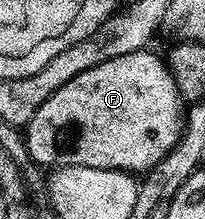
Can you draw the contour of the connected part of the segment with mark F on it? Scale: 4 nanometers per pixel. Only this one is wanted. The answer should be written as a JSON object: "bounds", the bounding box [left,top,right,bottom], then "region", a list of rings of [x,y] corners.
{"bounds":[24,51,183,174],"region":[[[149,51],[132,52],[131,54],[123,54],[120,58],[111,58],[107,62],[99,62],[99,66],[91,66],[91,70],[83,70],[83,74],[75,74],[75,78],[71,78],[71,82],[67,82],[67,86],[59,86],[59,90],[55,90],[55,94],[51,94],[51,98],[47,98],[47,102],[43,102],[43,106],[39,106],[39,110],[35,110],[35,114],[29,119],[29,123],[24,129],[25,148],[29,152],[29,157],[31,157],[33,163],[38,166],[53,164],[49,166],[60,166],[62,168],[70,168],[71,166],[110,168],[116,172],[130,174],[144,174],[155,167],[176,146],[177,139],[182,134],[183,101],[175,78],[169,72],[168,63],[162,57],[160,60],[155,53]]]}

